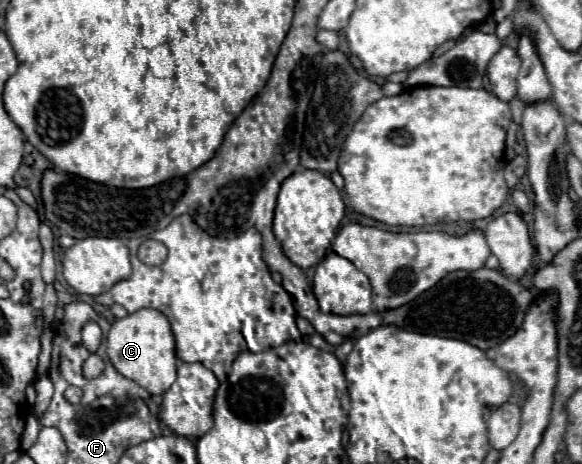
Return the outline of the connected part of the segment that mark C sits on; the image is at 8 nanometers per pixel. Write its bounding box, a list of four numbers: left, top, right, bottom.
[107,309,177,395]

